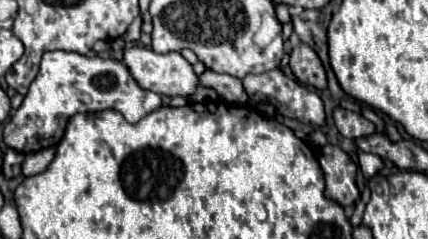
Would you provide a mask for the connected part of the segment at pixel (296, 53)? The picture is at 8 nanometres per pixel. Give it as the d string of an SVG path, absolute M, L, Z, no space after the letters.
M299 43L291 51L289 67L291 67L291 71L299 83L309 85L309 87L317 87L317 89L327 87L325 69L323 69L317 53L307 43Z

